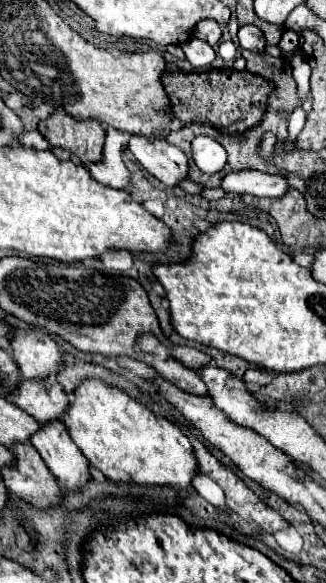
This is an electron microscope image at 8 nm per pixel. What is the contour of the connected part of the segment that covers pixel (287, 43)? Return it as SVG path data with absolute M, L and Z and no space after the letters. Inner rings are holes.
M292 30L284 31L278 47L281 49L282 56L286 57L290 55L290 53L294 53L299 47L299 35ZM294 37L296 37L296 39L294 39Z

